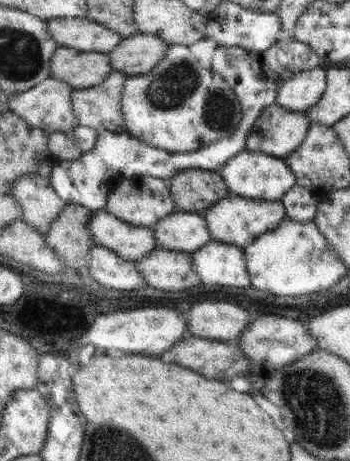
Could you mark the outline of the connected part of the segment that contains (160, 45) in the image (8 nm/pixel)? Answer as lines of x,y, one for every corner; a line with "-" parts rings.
137,33
122,38
108,55
113,70
134,76
151,71
165,56
167,48
169,45
159,37

